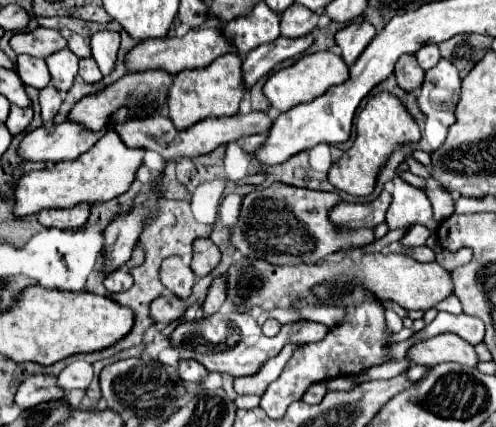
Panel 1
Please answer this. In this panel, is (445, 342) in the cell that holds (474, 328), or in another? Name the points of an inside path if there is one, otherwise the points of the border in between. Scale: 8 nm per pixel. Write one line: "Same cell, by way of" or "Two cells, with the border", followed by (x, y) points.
Two cells, with the border (419, 337), (432, 338), (440, 333), (450, 332), (459, 335), (462, 339), (475, 346)

